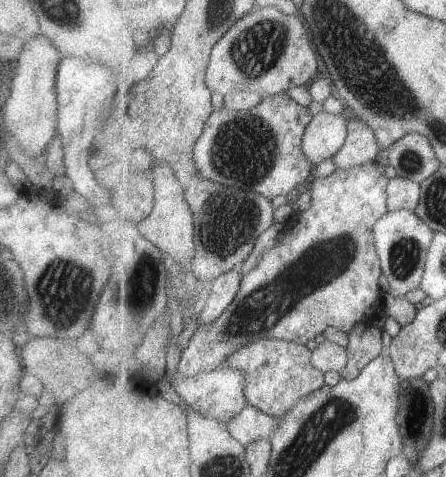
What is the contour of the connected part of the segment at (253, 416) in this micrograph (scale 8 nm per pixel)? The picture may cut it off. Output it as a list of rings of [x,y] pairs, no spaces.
[[[248,403],[242,408],[240,414],[236,414],[228,422],[227,428],[238,442],[248,446],[256,440],[272,442],[276,430],[278,430],[276,428],[278,422],[280,422],[280,418],[272,418],[270,414],[266,414]]]

